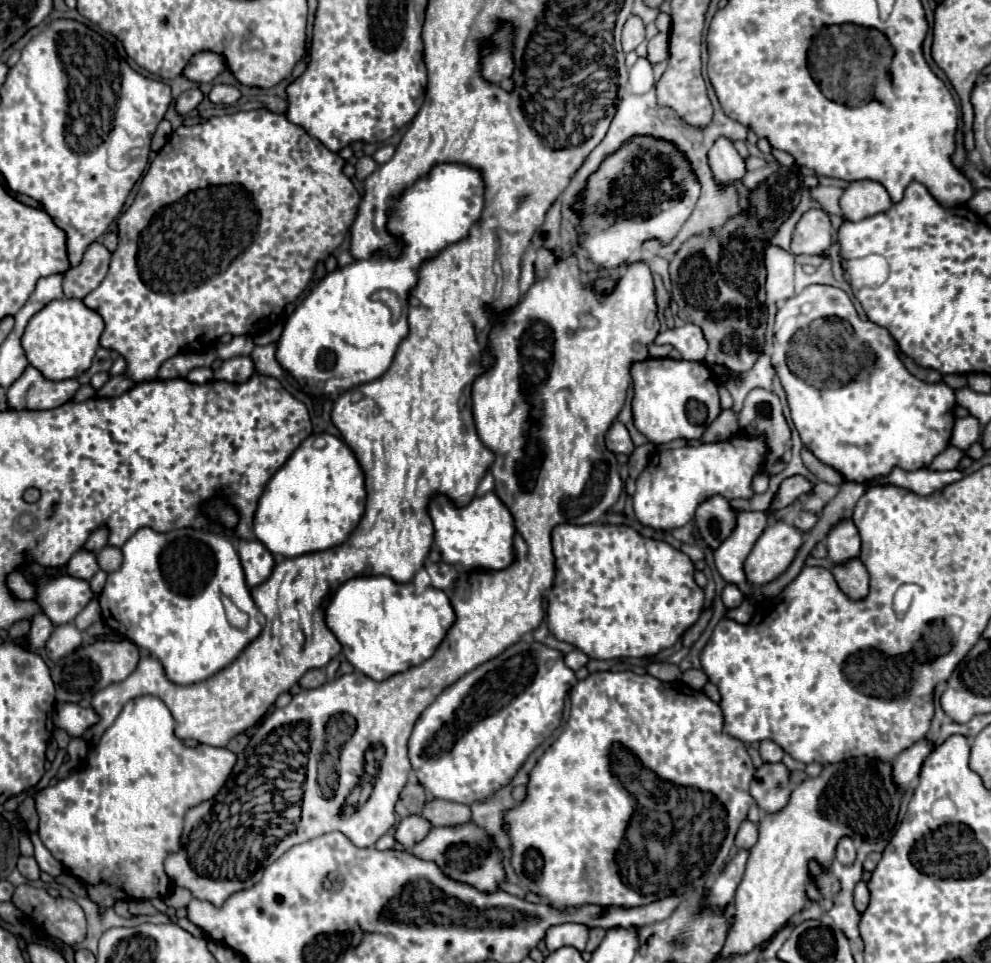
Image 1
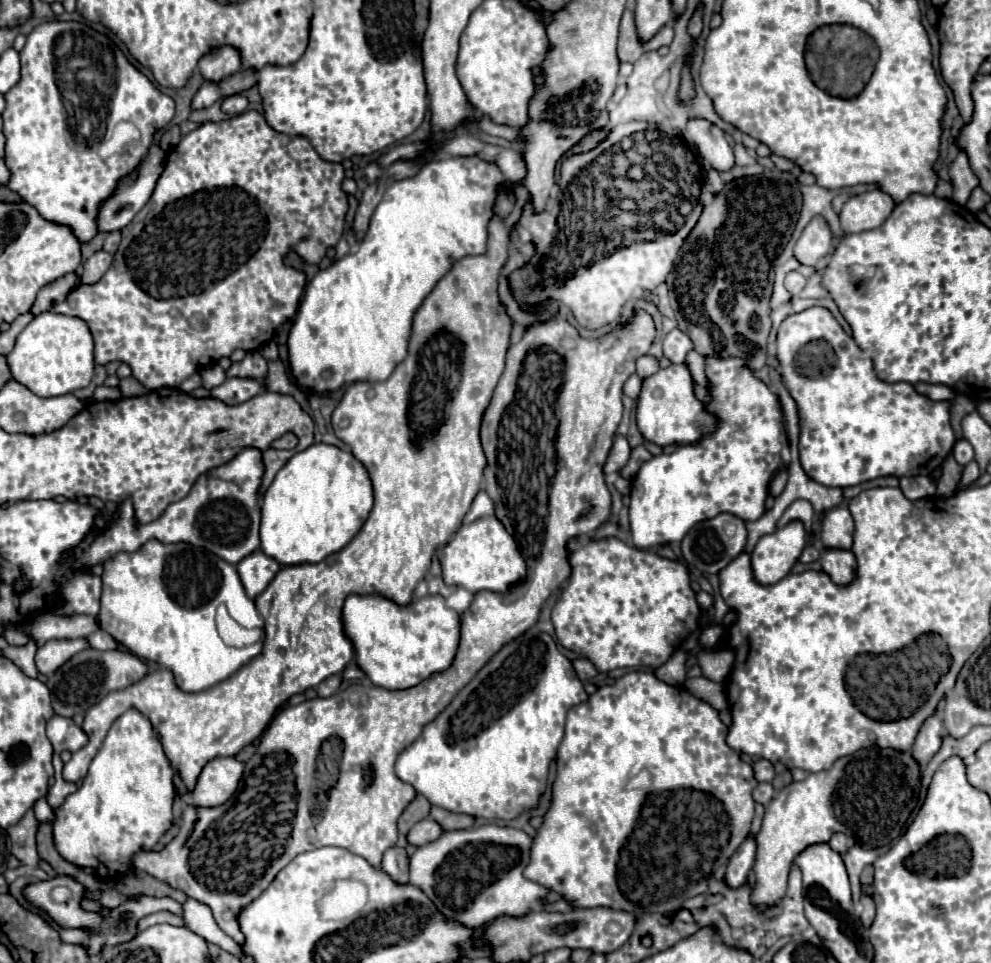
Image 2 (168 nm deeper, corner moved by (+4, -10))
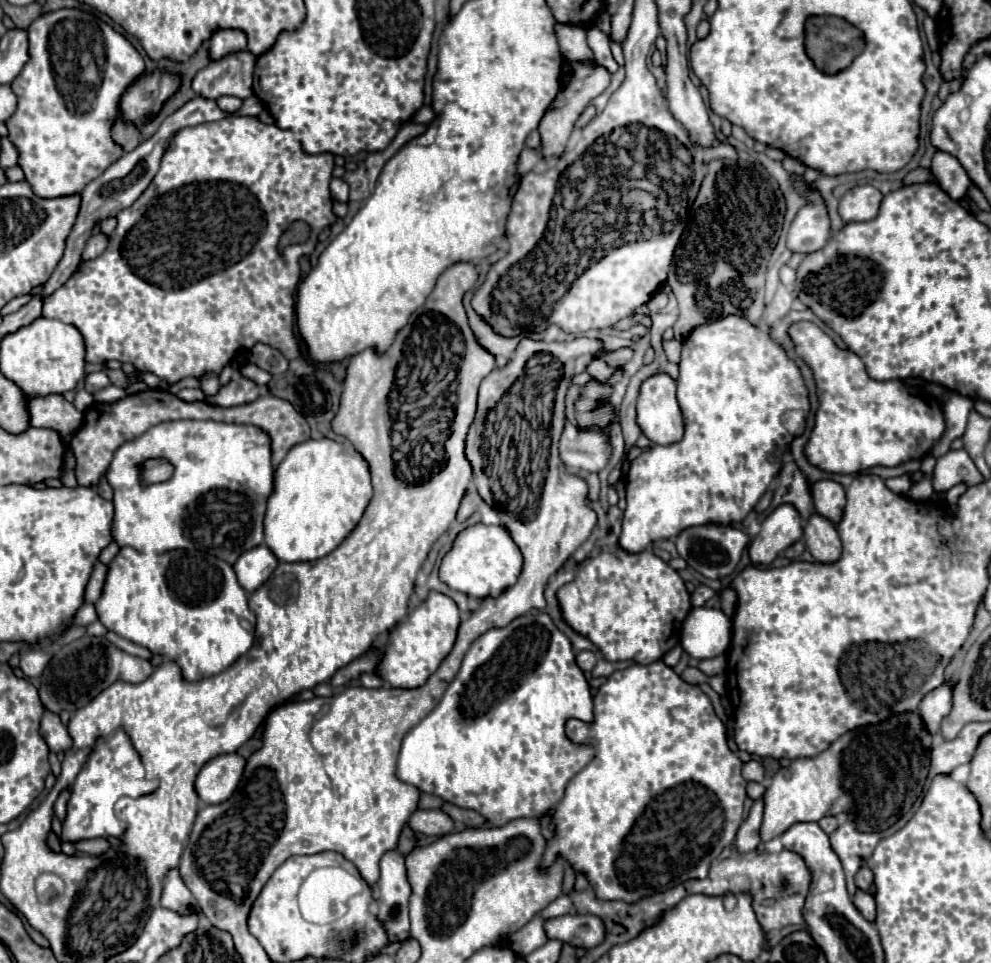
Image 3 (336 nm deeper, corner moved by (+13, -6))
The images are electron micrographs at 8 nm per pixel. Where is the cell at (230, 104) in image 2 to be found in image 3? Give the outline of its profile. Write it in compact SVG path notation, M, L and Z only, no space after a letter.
M221 96L221 98L217 100L217 104L219 104L219 108L221 108L223 112L235 114L235 112L241 108L243 100L241 100L241 98L235 98L235 96Z

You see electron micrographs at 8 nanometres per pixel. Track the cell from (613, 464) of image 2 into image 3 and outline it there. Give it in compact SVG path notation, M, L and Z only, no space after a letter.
M571 422L565 424L561 444L561 460L569 472L601 472L609 462L611 444L601 432L583 432Z

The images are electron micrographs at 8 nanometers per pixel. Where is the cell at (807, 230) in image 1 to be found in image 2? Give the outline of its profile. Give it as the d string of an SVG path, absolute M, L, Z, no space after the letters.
M812 218L794 246L794 256L804 266L814 266L830 252L832 234L824 218Z

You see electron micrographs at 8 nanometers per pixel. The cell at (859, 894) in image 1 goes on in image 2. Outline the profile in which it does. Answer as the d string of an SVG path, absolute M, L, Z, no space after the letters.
M862 896L860 898L860 904L862 904L862 914L860 914L860 920L862 920L862 924L868 928L870 924L872 924L872 920L874 920L874 902L872 902L872 898L870 896Z

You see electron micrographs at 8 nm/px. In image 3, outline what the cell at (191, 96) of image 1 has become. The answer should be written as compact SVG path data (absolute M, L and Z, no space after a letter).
M239 50L213 60L209 66L197 72L193 80L193 90L203 98L237 96L249 98L253 84L255 56L249 50Z

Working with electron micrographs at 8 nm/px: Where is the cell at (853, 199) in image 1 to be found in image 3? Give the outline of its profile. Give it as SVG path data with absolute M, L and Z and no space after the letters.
M871 184L857 186L841 198L839 214L841 214L843 222L873 220L879 212L881 198L883 198L883 194L875 186L871 186Z

